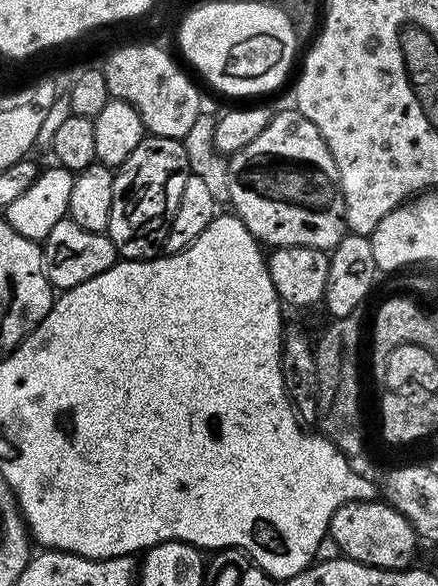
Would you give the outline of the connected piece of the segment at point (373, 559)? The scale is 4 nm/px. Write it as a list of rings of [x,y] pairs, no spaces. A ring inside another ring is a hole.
[[[381,499],[371,501],[347,501],[341,505],[335,515],[331,515],[328,536],[333,537],[342,558],[358,561],[364,565],[374,565],[380,569],[408,569],[414,564],[413,556],[417,553],[419,538],[413,524],[403,516],[399,510]]]

